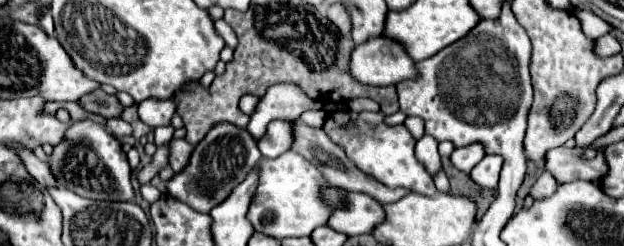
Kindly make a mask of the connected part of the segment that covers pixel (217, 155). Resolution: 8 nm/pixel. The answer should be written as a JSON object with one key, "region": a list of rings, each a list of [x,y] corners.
{"region":[[[218,123],[194,147],[186,169],[168,181],[168,193],[180,199],[182,203],[190,205],[194,211],[210,213],[210,209],[220,205],[232,193],[232,189],[242,179],[246,179],[246,175],[260,161],[260,157],[262,155],[258,143],[246,129],[240,129],[230,123]]]}

